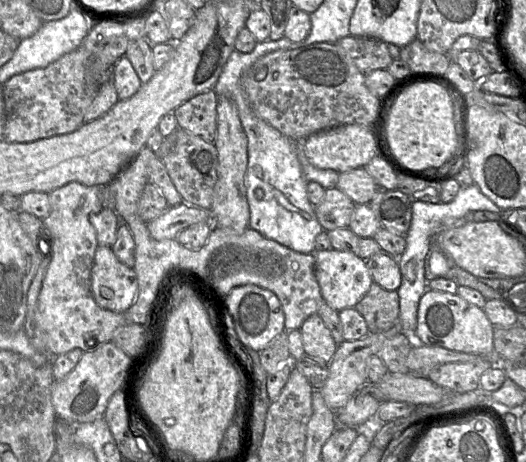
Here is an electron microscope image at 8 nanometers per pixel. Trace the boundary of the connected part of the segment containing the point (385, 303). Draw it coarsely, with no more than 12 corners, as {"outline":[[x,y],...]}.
{"outline":[[375,282],[354,308],[369,333],[399,321],[398,292]]}

